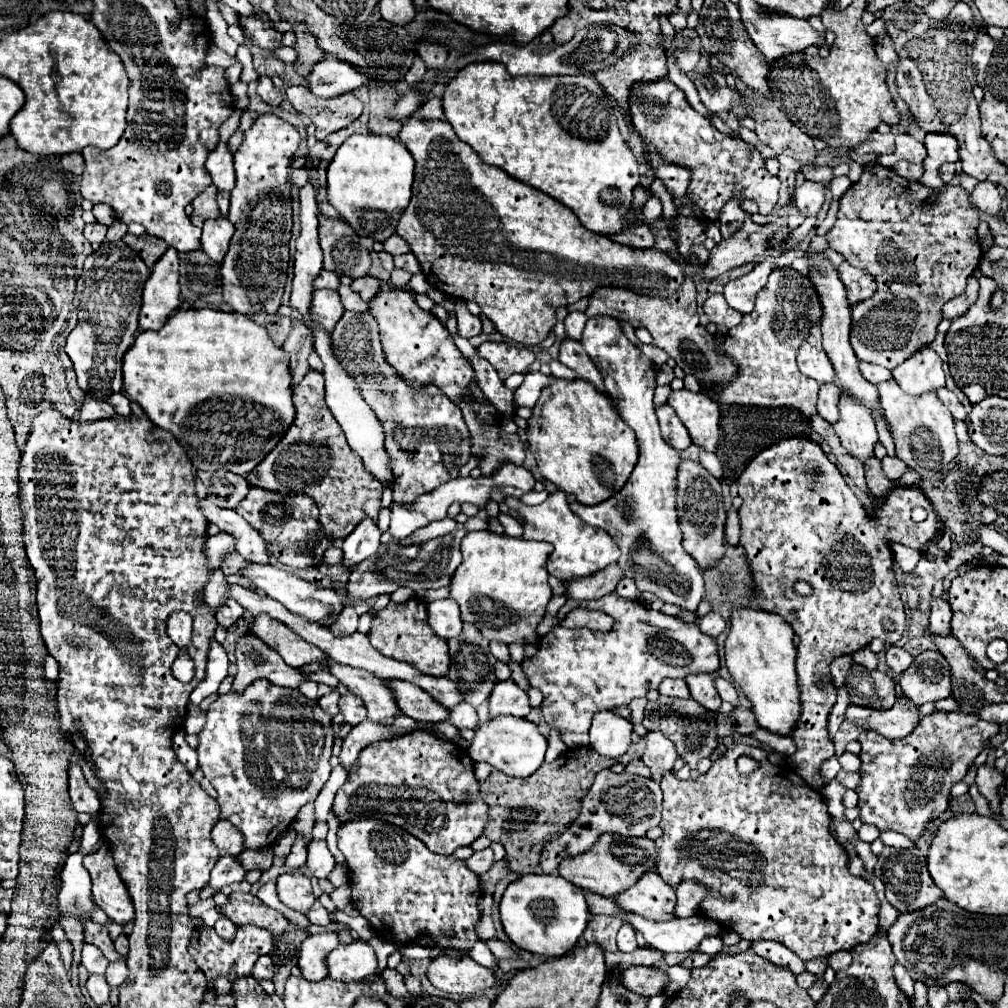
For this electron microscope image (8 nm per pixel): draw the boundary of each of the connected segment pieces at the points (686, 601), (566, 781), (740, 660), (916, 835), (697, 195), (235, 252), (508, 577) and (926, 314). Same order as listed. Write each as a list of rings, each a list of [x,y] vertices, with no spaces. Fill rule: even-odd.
[[[590,317],[582,333],[582,345],[592,363],[598,367],[604,379],[606,393],[612,399],[618,415],[636,433],[640,457],[630,479],[614,497],[598,505],[582,505],[578,501],[570,501],[570,509],[584,523],[602,527],[614,537],[616,545],[622,551],[618,565],[622,567],[626,577],[632,577],[638,583],[640,591],[652,591],[666,603],[680,605],[686,611],[696,611],[698,603],[704,597],[704,579],[696,561],[682,549],[682,531],[676,519],[676,469],[680,463],[680,455],[676,449],[670,449],[670,445],[666,445],[658,427],[652,403],[652,395],[656,389],[654,365],[628,341],[620,321],[614,317]],[[640,539],[650,541],[650,547],[670,565],[670,569],[656,569],[654,575],[634,569],[630,561],[630,551],[636,549],[636,543]]]
[[[576,747],[562,753],[554,763],[544,763],[526,779],[506,777],[506,773],[494,771],[488,779],[480,781],[480,797],[490,805],[490,821],[486,823],[484,835],[506,847],[512,871],[524,875],[536,869],[544,843],[560,835],[566,825],[576,819],[576,801],[592,787],[594,775],[612,763],[614,759],[594,753],[590,747]]]
[[[752,607],[730,609],[730,631],[724,643],[726,651],[724,663],[732,679],[742,687],[744,695],[750,699],[758,725],[780,735],[790,735],[800,715],[794,667],[796,649],[792,639],[794,639],[792,627],[778,615]]]
[[[936,711],[914,727],[914,731],[902,739],[886,739],[874,730],[862,731],[860,735],[860,785],[858,807],[864,823],[882,829],[892,829],[918,841],[924,829],[948,809],[950,787],[968,773],[972,761],[984,749],[988,739],[998,733],[996,723],[982,721],[976,715],[962,711]]]
[[[668,77],[662,81],[650,81],[650,85],[634,85],[634,89],[630,89],[628,107],[632,125],[646,143],[658,149],[662,161],[674,161],[674,165],[690,169],[692,181],[688,197],[694,205],[704,209],[708,219],[718,219],[722,205],[730,197],[754,199],[760,205],[762,215],[772,213],[778,201],[780,179],[766,171],[762,155],[740,137],[720,133],[706,117],[690,107],[684,91]]]
[[[272,113],[258,115],[254,125],[244,131],[244,141],[234,153],[236,167],[236,187],[230,195],[230,213],[228,219],[236,225],[236,233],[230,241],[230,249],[222,261],[222,283],[224,283],[224,301],[242,315],[256,313],[276,313],[282,305],[284,285],[286,285],[286,269],[288,269],[288,241],[292,231],[292,205],[290,205],[290,183],[288,183],[288,167],[300,145],[300,133],[294,125],[278,119]]]
[[[474,531],[462,539],[460,549],[462,563],[450,581],[450,597],[460,605],[462,621],[472,623],[488,641],[502,641],[508,645],[516,641],[536,643],[536,629],[544,619],[546,605],[552,597],[546,571],[546,559],[552,553],[552,545],[546,545],[544,541],[526,541],[520,537],[510,537],[506,533],[498,535],[492,531]]]
[[[880,163],[866,165],[860,181],[852,183],[852,187],[840,197],[836,223],[826,233],[828,245],[850,265],[876,275],[878,289],[874,297],[852,305],[850,341],[860,361],[882,365],[886,369],[894,369],[912,353],[934,341],[936,327],[942,321],[942,305],[964,291],[966,279],[980,265],[982,257],[980,239],[976,235],[980,219],[970,195],[962,187],[946,185],[940,193],[936,193],[934,205],[922,207],[924,197],[928,197],[928,189],[920,181],[908,181],[892,167],[884,167]]]

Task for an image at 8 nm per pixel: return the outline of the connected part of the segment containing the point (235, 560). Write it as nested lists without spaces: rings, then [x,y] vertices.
[[[232,553],[232,555],[226,555],[224,557],[224,563],[222,563],[222,571],[224,571],[224,575],[226,575],[226,581],[230,581],[230,583],[240,583],[240,585],[244,585],[244,587],[250,587],[250,589],[254,589],[254,585],[248,585],[248,583],[244,583],[242,579],[240,579],[240,569],[246,565],[248,561],[242,557],[242,555],[238,555],[238,553]]]

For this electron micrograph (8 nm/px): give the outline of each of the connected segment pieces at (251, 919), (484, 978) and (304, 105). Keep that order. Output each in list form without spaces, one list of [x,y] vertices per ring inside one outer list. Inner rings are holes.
[[[232,893],[230,901],[218,909],[236,925],[256,925],[268,929],[276,937],[280,937],[288,927],[288,921],[280,911],[264,905],[256,895],[250,893]]]
[[[448,955],[432,959],[428,967],[428,979],[444,993],[458,993],[464,997],[480,995],[480,991],[492,989],[496,985],[492,969],[476,963],[470,957],[452,959]]]
[[[296,85],[286,89],[286,97],[294,109],[300,109],[312,119],[316,125],[316,139],[324,139],[326,135],[348,127],[363,111],[363,104],[352,93],[342,97],[320,98],[313,95],[307,86]]]

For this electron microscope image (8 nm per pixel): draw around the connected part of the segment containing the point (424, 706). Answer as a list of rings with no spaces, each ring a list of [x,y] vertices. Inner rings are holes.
[[[386,679],[384,683],[388,685],[388,689],[392,689],[398,701],[398,707],[404,715],[414,717],[416,721],[422,721],[422,723],[440,723],[448,719],[448,709],[438,705],[420,687],[406,681],[398,681],[398,679]]]

